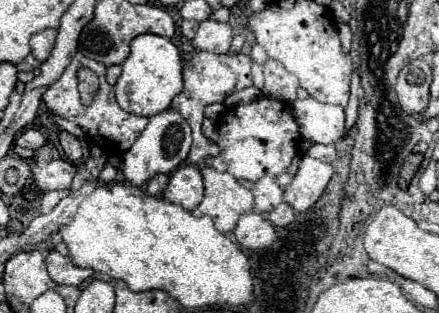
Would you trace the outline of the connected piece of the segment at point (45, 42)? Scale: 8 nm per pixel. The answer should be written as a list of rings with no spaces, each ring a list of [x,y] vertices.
[[[45,29],[41,33],[35,33],[31,37],[31,49],[33,49],[33,55],[39,59],[39,61],[45,61],[55,45],[55,37],[57,37],[57,31],[55,29]]]

